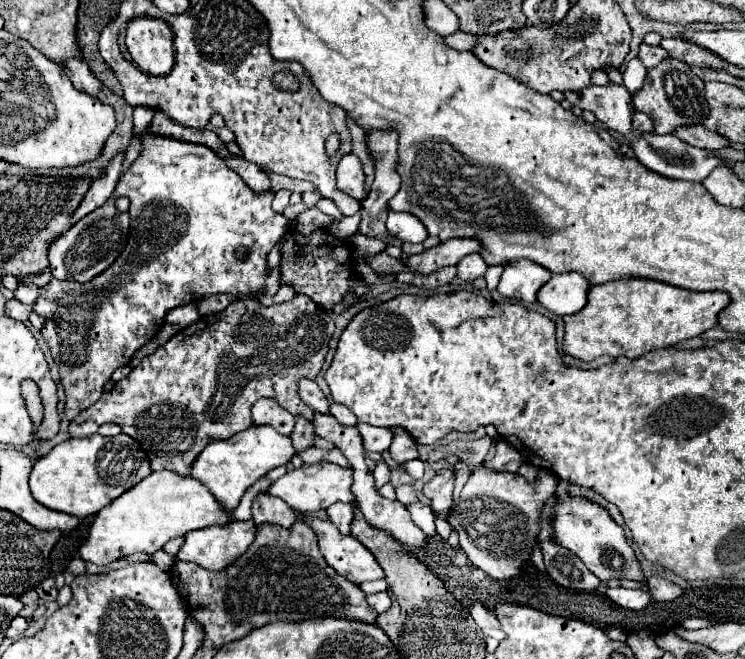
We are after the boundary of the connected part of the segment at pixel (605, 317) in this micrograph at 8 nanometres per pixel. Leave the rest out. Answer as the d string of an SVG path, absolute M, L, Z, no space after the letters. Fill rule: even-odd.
M623 278L605 282L589 290L587 306L581 312L565 316L563 346L567 354L585 362L605 354L639 358L651 350L701 336L717 324L717 314L729 302L729 294L723 292L691 292L657 280Z

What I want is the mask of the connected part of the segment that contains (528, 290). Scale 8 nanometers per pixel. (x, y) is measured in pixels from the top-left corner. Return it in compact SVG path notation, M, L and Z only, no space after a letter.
M517 260L513 264L503 266L503 274L497 290L505 298L531 304L537 300L537 292L541 286L545 286L547 280L551 280L549 270L529 260Z

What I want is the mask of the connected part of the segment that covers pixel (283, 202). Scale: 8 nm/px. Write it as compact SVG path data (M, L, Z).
M279 190L279 192L275 192L275 198L273 198L273 210L275 210L277 214L281 214L281 212L287 208L287 204L289 204L289 196L291 196L291 192L287 192L287 190Z

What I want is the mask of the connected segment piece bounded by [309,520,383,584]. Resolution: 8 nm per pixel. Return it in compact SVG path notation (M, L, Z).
M309 520L319 538L319 550L327 564L351 580L353 584L363 584L383 578L383 570L377 564L375 556L355 540L351 534L341 534L335 524L329 520Z

